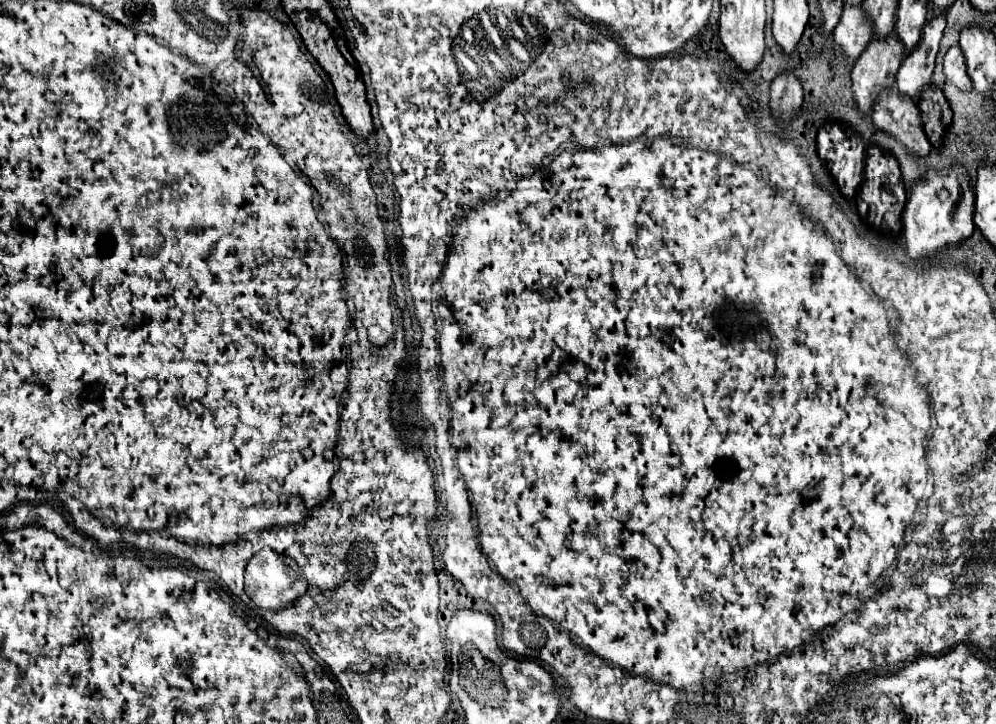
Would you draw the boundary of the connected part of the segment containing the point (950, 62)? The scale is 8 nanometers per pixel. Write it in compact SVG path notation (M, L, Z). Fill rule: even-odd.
M958 45L950 47L948 53L944 55L944 75L958 89L972 91L970 77L966 77L966 63L964 63L964 57L962 57L962 49L958 49Z

